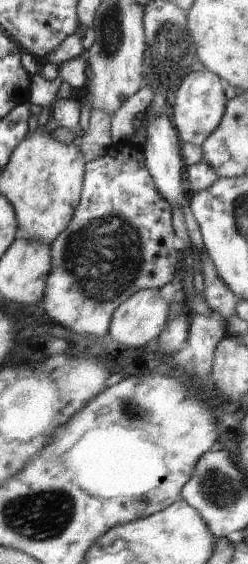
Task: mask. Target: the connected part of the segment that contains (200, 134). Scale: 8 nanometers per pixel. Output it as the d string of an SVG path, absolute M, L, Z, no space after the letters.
M207 69L202 71L189 71L182 78L177 93L175 94L174 106L169 109L172 123L180 138L180 142L189 144L203 144L207 136L219 126L223 118L228 100L225 97L226 84L215 74Z

